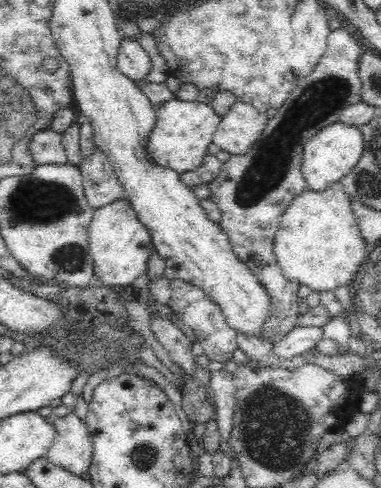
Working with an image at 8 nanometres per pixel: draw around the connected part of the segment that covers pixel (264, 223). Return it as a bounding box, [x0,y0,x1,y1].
[208,28,364,342]

